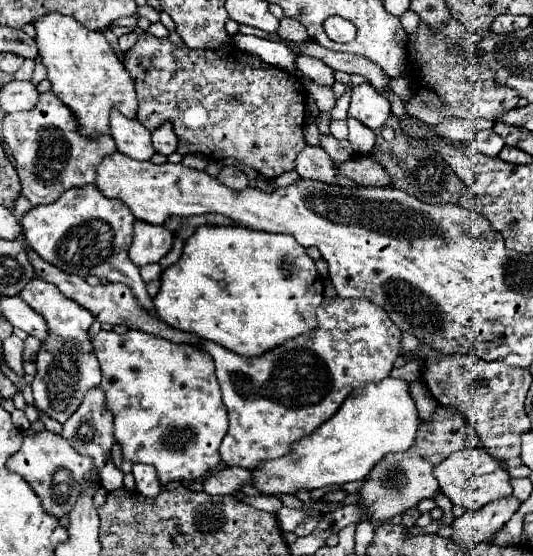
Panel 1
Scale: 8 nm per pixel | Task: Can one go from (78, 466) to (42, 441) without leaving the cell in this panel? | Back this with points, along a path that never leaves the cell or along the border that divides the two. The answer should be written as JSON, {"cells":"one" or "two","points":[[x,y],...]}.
{"cells":"one","points":[[64,450]]}

